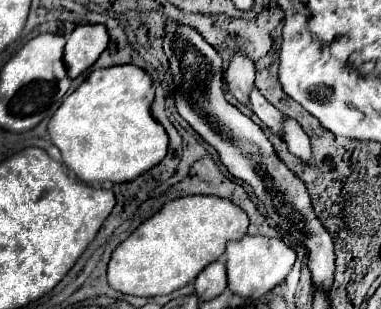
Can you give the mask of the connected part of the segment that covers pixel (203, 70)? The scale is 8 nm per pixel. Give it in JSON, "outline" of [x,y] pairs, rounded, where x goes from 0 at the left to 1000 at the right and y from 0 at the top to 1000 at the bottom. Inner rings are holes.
{"outline":[[[438,78],[433,104],[438,117],[428,129],[428,162],[444,188],[454,265],[465,278],[459,343],[475,382],[486,382],[496,408],[575,492],[580,524],[617,576],[648,589],[664,608],[669,634],[696,660],[701,699],[732,731],[732,744],[764,757],[811,803],[806,854],[822,887],[822,926],[853,919],[858,932],[869,932],[879,880],[874,777],[848,738],[843,712],[827,699],[801,595],[727,511],[717,466],[706,460],[696,427],[654,375],[638,375],[612,337],[591,324],[585,194],[570,162],[496,84]]]}

